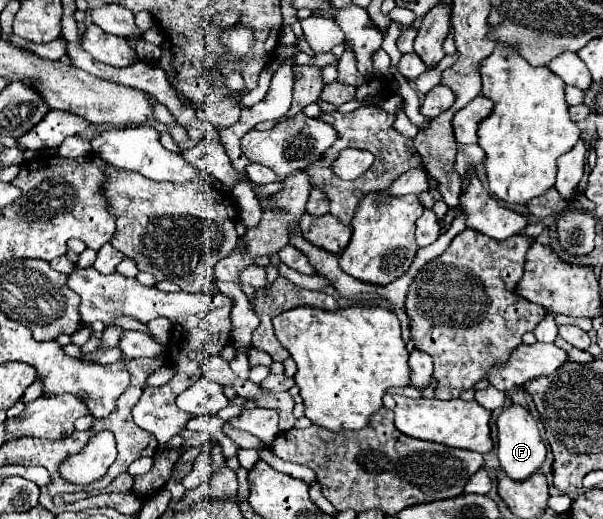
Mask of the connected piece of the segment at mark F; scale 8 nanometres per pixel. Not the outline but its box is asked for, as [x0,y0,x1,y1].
[497,405,547,481]

